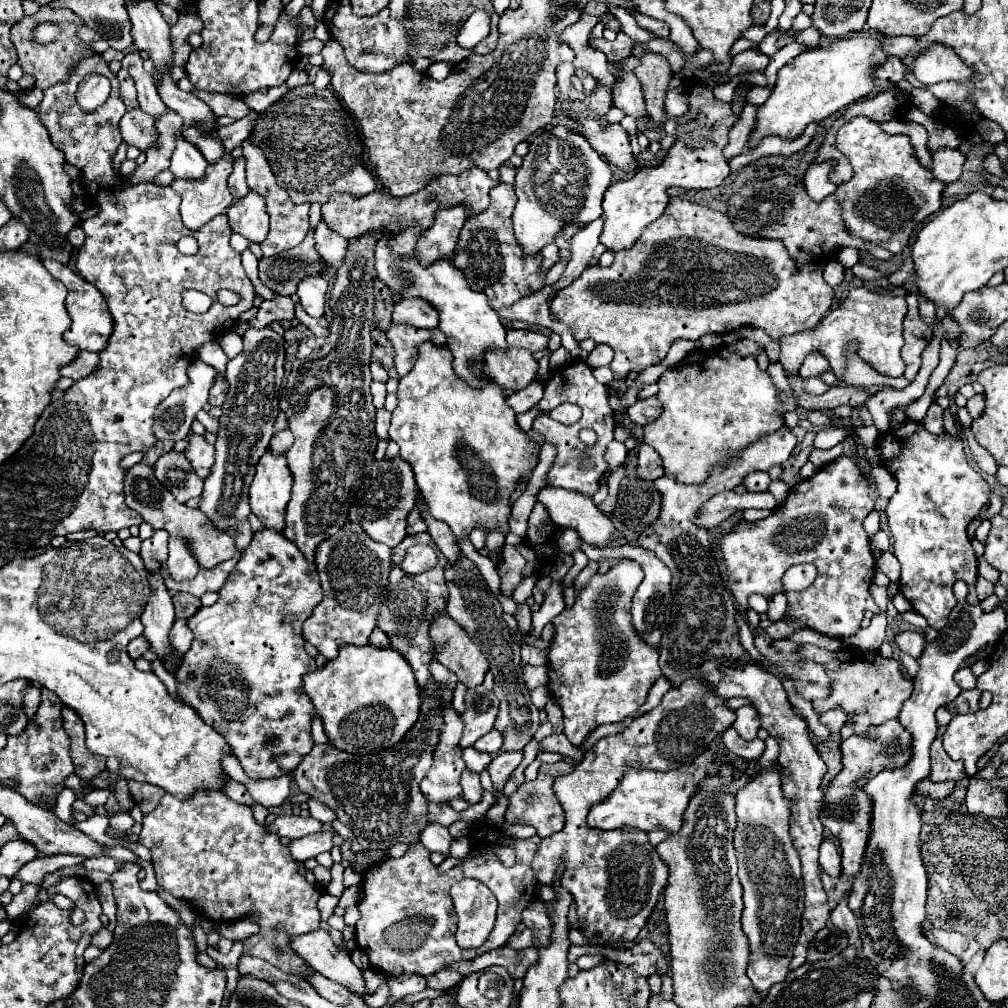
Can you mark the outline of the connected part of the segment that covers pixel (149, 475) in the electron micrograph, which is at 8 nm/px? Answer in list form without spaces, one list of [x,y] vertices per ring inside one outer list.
[[[135,464],[131,470],[127,470],[125,476],[125,502],[143,516],[147,524],[151,524],[155,530],[163,528],[169,532],[169,536],[179,536],[185,540],[191,540],[191,552],[195,552],[195,558],[199,560],[199,566],[203,570],[215,568],[219,562],[229,560],[235,554],[233,538],[227,532],[219,532],[217,528],[211,528],[207,524],[207,518],[203,512],[189,508],[187,504],[181,504],[175,500],[175,496],[153,476],[153,468],[145,464]]]

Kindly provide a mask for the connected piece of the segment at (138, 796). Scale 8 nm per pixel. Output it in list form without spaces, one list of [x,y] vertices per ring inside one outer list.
[[[135,780],[129,782],[129,790],[131,790],[131,794],[133,794],[135,804],[141,808],[143,814],[151,812],[151,808],[155,808],[155,806],[159,804],[161,796],[165,794],[163,788],[159,788],[159,786],[141,784],[141,782],[135,782]]]

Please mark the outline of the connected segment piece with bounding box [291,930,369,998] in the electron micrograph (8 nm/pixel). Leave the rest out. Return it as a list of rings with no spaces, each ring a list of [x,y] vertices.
[[[315,930],[311,934],[295,936],[291,948],[319,974],[349,988],[355,996],[363,998],[367,992],[363,970],[357,968],[349,952],[337,950],[331,936],[325,930]]]

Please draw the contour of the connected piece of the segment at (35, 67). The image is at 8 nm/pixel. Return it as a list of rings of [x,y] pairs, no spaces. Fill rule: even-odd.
[[[43,6],[37,14],[25,16],[19,24],[15,24],[15,28],[11,30],[11,40],[13,40],[13,44],[17,48],[17,54],[19,54],[19,66],[23,68],[23,72],[33,74],[37,78],[37,84],[35,84],[37,88],[45,90],[45,88],[65,80],[75,62],[93,54],[93,50],[85,48],[81,44],[81,40],[77,38],[77,28],[79,26],[83,26],[83,24],[81,24],[81,20],[77,18],[75,12],[65,10],[65,8],[51,8],[51,6]],[[47,20],[51,20],[51,24],[59,24],[59,28],[61,28],[59,40],[55,40],[51,44],[35,44],[31,40],[31,28],[35,28],[35,24],[45,24]]]

